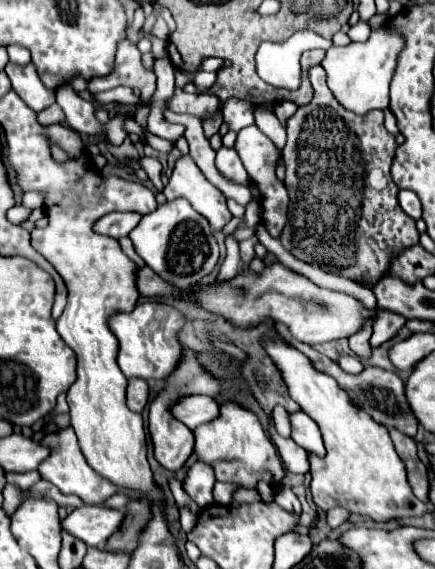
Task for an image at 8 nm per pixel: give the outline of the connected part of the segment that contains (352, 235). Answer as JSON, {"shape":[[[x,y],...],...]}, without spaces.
{"shape":[[[320,65],[310,69],[310,81],[314,97],[308,105],[298,107],[292,117],[286,119],[288,143],[282,149],[286,163],[284,185],[290,195],[288,223],[280,237],[282,245],[296,257],[310,265],[316,265],[328,273],[360,281],[368,287],[378,283],[388,271],[392,261],[408,247],[418,245],[418,229],[398,205],[398,187],[390,177],[390,165],[396,151],[394,135],[384,127],[384,113],[370,111],[370,115],[354,115],[334,99],[326,85],[326,73]]]}

